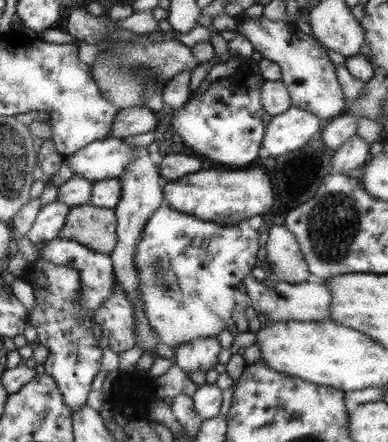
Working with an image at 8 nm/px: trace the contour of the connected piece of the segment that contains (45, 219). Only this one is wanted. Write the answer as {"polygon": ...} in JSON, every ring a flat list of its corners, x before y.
{"polygon":[[58,201,45,204,39,209,31,229,26,233,27,239,35,244,57,238,68,213,69,207]]}

